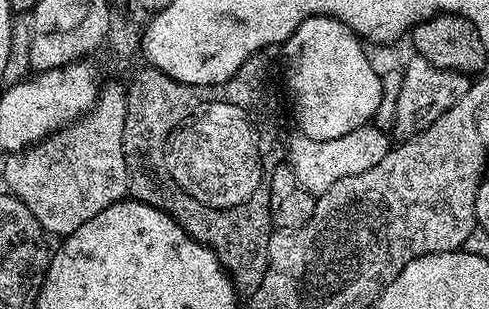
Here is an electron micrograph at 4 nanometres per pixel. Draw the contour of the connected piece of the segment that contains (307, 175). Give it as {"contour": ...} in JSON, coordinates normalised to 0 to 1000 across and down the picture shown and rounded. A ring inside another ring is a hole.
{"contour":[[[757,398],[718,424],[710,437],[693,437],[693,450],[636,450],[613,424],[601,427],[587,456],[587,531],[603,553],[611,592],[628,605],[642,631],[654,631],[693,592],[710,566],[734,566],[734,553],[759,553],[767,528],[783,518],[800,479],[800,443],[785,417]]]}

